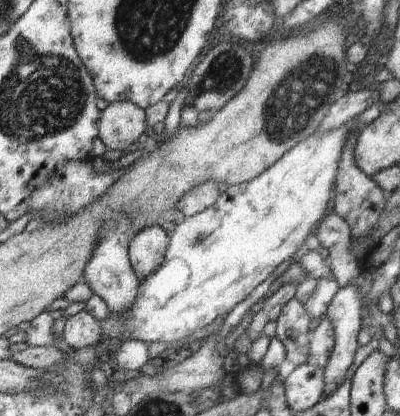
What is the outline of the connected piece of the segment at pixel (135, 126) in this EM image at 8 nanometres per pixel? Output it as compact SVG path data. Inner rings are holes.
M129 101L114 102L100 111L99 138L106 150L127 152L129 146L144 136L149 124L146 110Z

